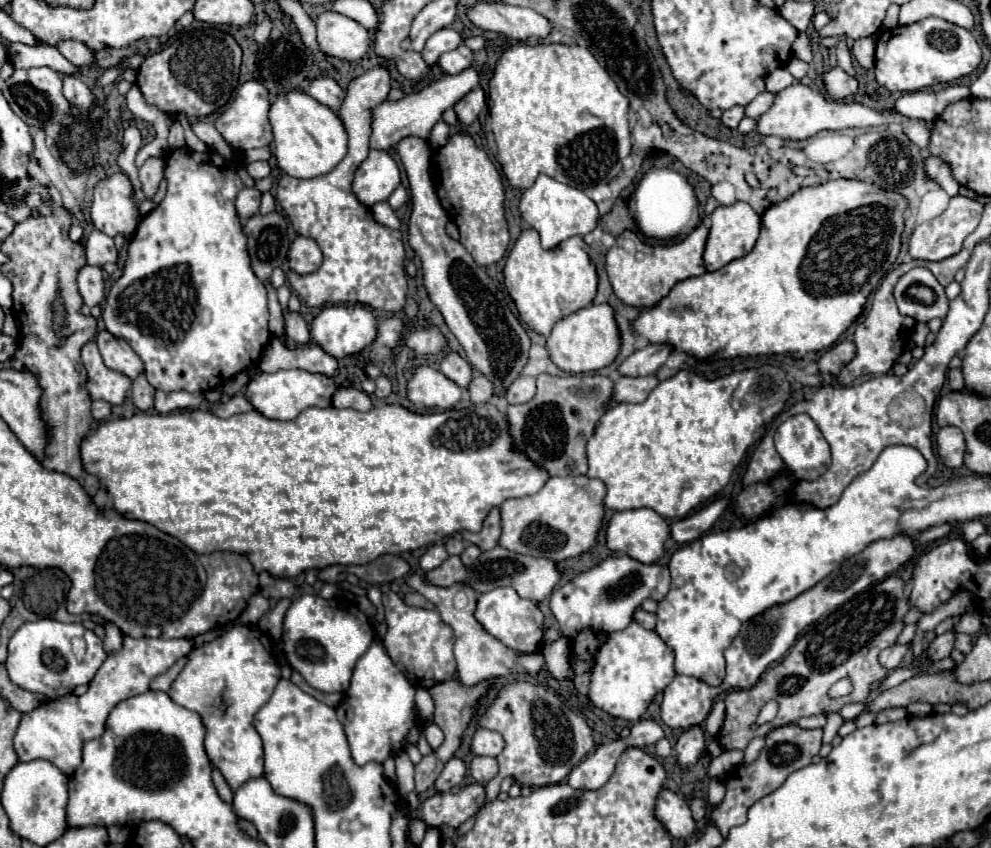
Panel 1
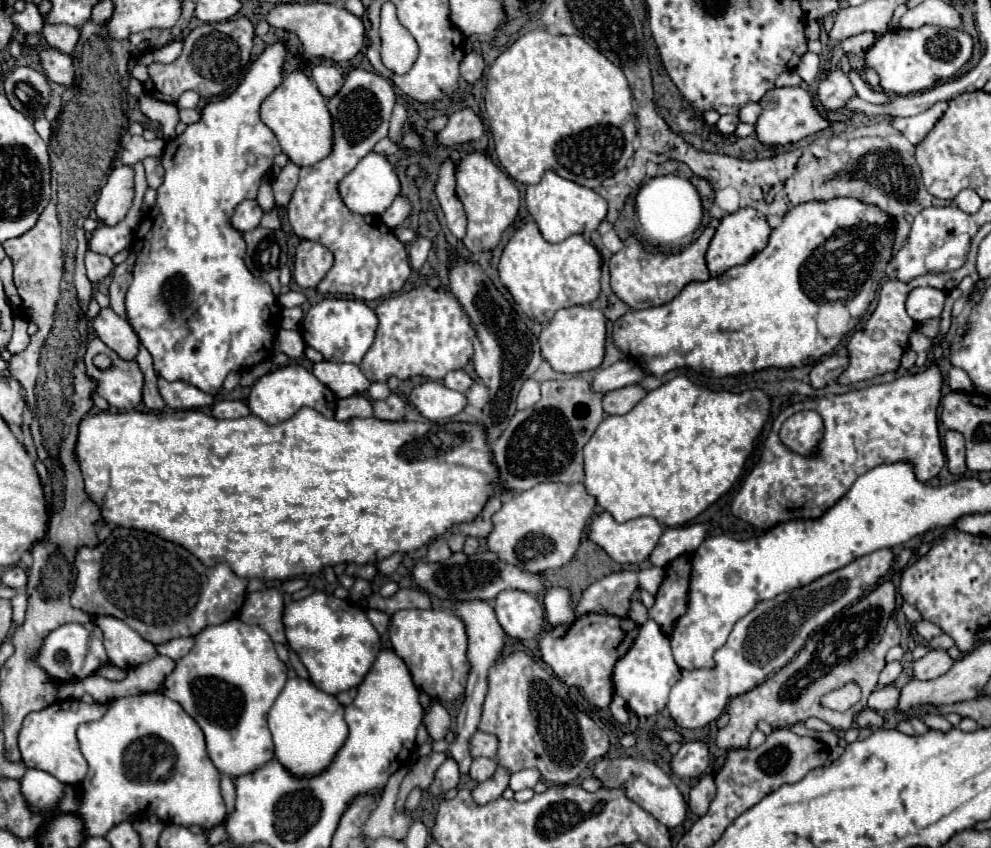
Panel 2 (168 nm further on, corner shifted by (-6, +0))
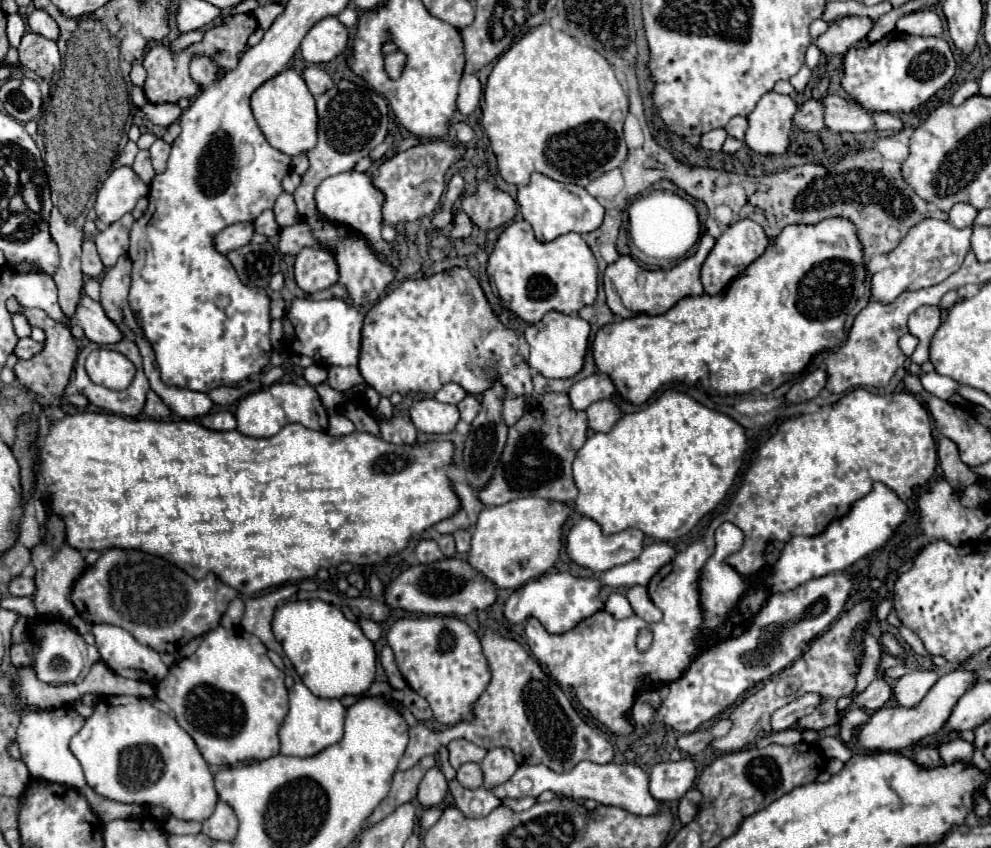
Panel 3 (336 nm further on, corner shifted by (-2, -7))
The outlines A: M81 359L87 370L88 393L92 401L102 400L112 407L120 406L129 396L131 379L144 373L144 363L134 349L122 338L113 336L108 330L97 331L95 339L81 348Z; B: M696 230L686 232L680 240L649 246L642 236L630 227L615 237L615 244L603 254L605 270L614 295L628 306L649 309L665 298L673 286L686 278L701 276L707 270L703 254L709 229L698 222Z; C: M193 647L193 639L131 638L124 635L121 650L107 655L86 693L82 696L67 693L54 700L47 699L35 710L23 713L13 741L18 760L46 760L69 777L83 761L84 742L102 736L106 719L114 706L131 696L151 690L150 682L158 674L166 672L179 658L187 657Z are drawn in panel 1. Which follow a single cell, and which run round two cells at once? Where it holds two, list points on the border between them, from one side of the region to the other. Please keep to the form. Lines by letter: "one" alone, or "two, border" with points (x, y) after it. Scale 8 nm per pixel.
A: two, border (95, 339), (95, 344), (98, 347), (103, 362), (108, 367), (131, 378)
B: one
C: one

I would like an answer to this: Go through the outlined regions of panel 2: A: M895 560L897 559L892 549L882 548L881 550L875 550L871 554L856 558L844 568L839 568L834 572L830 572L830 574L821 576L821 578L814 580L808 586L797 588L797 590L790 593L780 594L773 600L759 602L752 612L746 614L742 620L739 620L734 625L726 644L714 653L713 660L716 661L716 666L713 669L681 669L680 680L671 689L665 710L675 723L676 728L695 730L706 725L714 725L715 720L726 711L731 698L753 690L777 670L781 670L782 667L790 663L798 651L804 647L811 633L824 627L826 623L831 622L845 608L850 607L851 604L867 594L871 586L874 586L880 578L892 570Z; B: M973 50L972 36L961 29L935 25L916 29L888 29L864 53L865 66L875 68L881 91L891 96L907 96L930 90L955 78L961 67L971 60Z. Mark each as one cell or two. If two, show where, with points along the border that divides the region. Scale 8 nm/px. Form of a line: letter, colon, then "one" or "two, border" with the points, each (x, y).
A: one
B: one

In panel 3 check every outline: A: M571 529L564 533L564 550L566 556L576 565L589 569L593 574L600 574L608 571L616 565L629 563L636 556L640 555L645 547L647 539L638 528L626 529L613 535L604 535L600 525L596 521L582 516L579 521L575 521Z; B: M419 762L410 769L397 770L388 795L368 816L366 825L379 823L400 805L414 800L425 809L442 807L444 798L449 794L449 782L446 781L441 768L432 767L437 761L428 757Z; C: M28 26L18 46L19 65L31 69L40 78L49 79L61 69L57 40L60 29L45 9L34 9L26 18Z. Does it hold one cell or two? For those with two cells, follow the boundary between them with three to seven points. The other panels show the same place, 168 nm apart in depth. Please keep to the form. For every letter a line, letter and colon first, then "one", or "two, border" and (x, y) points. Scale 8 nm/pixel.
A: one
B: two, border (432, 767), (421, 777), (417, 784), (415, 799)
C: two, border (28, 29), (41, 34), (45, 38), (56, 41)

